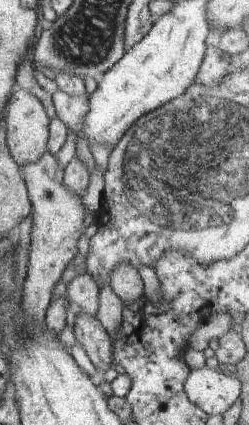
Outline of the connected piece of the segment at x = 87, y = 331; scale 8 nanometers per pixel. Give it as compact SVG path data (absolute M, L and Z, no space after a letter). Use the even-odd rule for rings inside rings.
M79 313L75 326L76 343L81 345L90 361L100 370L112 367L112 345L110 336L96 317Z

